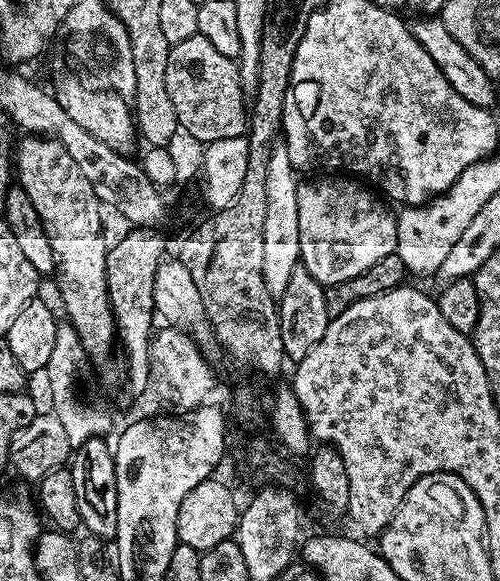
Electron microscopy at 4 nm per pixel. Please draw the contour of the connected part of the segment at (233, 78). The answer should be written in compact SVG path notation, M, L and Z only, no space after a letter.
M199 33L189 36L189 40L181 40L171 46L169 60L165 64L165 89L169 92L169 100L173 100L173 112L177 112L182 133L196 138L199 144L242 138L249 130L249 102L243 96L239 63L234 58L217 52L209 40Z

